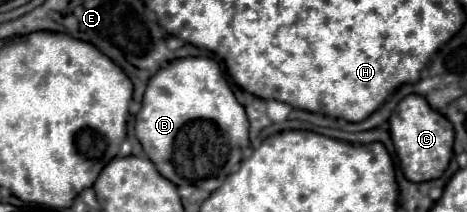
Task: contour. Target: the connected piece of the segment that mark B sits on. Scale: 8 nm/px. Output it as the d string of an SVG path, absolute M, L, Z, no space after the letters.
M185 57L171 61L149 79L143 95L143 107L137 113L135 135L143 145L145 155L171 183L189 185L209 177L223 181L229 173L237 171L239 161L243 159L241 149L249 147L249 121L243 105L237 101L227 79L223 77L219 63L211 57Z

